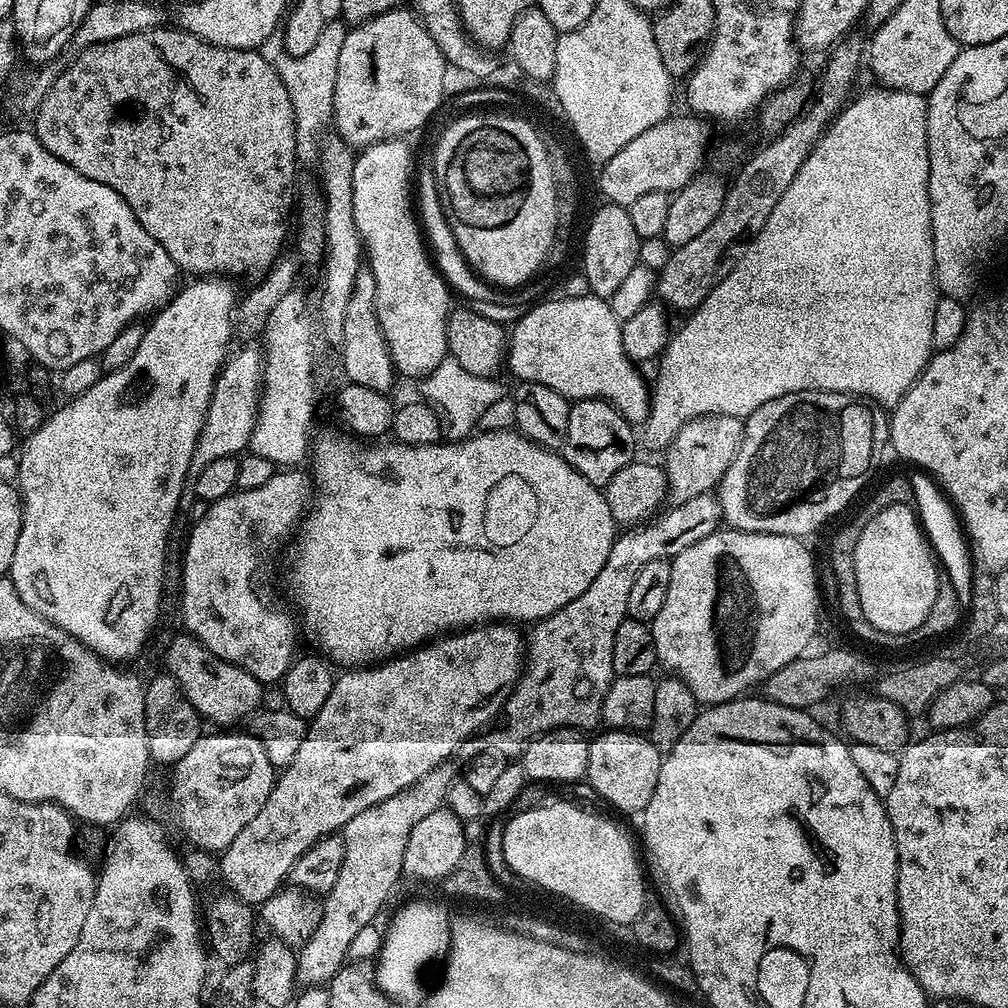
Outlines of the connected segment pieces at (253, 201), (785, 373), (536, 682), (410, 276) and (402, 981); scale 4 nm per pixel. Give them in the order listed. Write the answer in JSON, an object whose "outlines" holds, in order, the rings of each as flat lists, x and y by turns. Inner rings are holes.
{"outlines":[[[167,26,153,28,150,35,147,32,126,34,122,38,114,38,114,42,91,44,85,52,79,53,75,57,76,61,65,67,60,77,54,82,54,86,50,86,48,93,40,99,40,107,34,112,36,139,46,150,50,150,50,154,54,154,54,158,58,158,69,164,74,170,78,170,78,174,82,174,94,182,102,182,106,186,110,186,110,190,117,192,126,202,126,206,130,206,134,218,138,218,138,222,144,227,146,234,150,234,150,238,157,240,162,246,162,250,166,250,166,254,170,254,170,258,176,263,177,269,181,273,193,272,191,275,196,278,237,278,236,276,242,275,243,272,267,273,268,269,280,259,285,251,284,239,288,236,288,215,291,212,293,215,294,212,292,187,296,184,298,157,296,155,296,119,290,102,290,94,286,90,282,78,274,70,274,66,270,66,270,62,266,62,266,58,260,55,257,49,242,51,216,47,213,44,207,44,204,40,199,40,197,36,191,36,189,32,172,28,167,28],[130,44,132,44,134,52,144,48,144,44,148,44,148,48,154,50,148,54,152,58,144,58,144,60,152,60,150,64,156,64,156,60,158,60,158,66,162,66,162,68,158,68,158,72,162,72,162,74,158,74,156,82,154,80,144,82,144,78,128,74,126,50],[176,72,180,76,178,82,188,88,188,94,182,86,178,86,178,90,176,90,176,94,184,96,184,98,180,98,182,100,180,104,186,104,186,114,182,112,182,106,180,106,180,112,174,110,174,102,170,102,172,90,160,90,160,92,148,90,148,88,168,88,164,84,166,82,172,84,170,74]],[[876,86,873,92,858,96,836,115,819,142,812,147,806,162,802,162,802,170,794,174,794,182,790,182,786,194,778,198,778,206,774,206,770,218,766,218,766,226,762,226,734,270,730,270,730,274,722,278,714,290,710,290,708,297,689,315,692,317,671,333,667,348,658,360,660,373,656,376,656,384,654,380,650,388,652,409,642,425,643,443,645,440,652,448,667,449,688,420,697,420,700,416,747,418,751,412,758,410,758,406,795,392,845,392,847,396,894,406,932,359,934,306,938,289,932,245,932,204,928,201,928,101,913,92,883,86]],[[703,492,689,500,680,500,669,510,665,516,657,515,649,519,643,526,633,527,633,532,617,535,612,543,610,554,606,558,606,566,598,570,598,578,578,594,566,606,562,606,554,614,545,616,531,625,532,633,528,636,528,665,523,665,517,679,516,686,508,695,502,709,504,729,501,732,489,731,484,741,481,742,481,752,472,760,468,768,466,781,470,786,488,784,494,786,496,780,505,775,504,767,512,755,519,753,529,740,557,730,584,730,601,723,600,711,602,702,610,690,612,681,616,676,614,670,614,634,618,626,628,616,628,603,630,590,634,587,634,578,638,578,638,570,646,566,646,562,655,560,671,561,686,546,694,546,702,538,717,531,721,527,720,501,712,492]],[[403,139,383,140,371,144,355,157,352,165,352,193,354,194,354,222,368,258,370,271,376,283,376,317,392,356,392,366,401,377,423,378,448,355,449,285,430,259,417,213,414,211,414,192,408,189,408,179,413,179,412,152]],[[416,900,404,905,385,929,382,947,376,958,376,981,394,1004,415,1006,425,1001,424,972,430,962,447,957,452,942,452,918,432,900]]]}

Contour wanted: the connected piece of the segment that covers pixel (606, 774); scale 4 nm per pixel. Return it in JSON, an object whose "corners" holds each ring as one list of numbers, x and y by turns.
{"corners":[[608,730,605,736,600,736,589,743,590,758,588,759,587,783,592,783,592,788,612,808,620,812,643,813,644,807,650,802,654,794,654,786,658,786,658,770,662,759,661,749,652,743,651,739,627,730]]}

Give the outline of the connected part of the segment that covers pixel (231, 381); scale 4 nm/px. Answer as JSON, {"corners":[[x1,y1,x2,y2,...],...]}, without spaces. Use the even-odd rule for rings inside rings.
{"corners":[[259,347,240,348,225,359,216,385,212,388,212,397,204,415,204,425,194,454,190,458,189,481,195,482,198,474,214,462,214,458,227,456,239,457,248,448,254,430,256,409,260,407,260,390,264,382,264,353]]}

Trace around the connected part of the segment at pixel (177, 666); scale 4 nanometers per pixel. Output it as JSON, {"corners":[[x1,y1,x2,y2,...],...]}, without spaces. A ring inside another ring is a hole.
{"corners":[[179,635,169,642,163,667,180,684,184,696,192,703,198,716,205,721,213,720,216,726,236,726,239,720,247,721,262,704,260,681,237,664,228,664,218,659,195,636]]}

